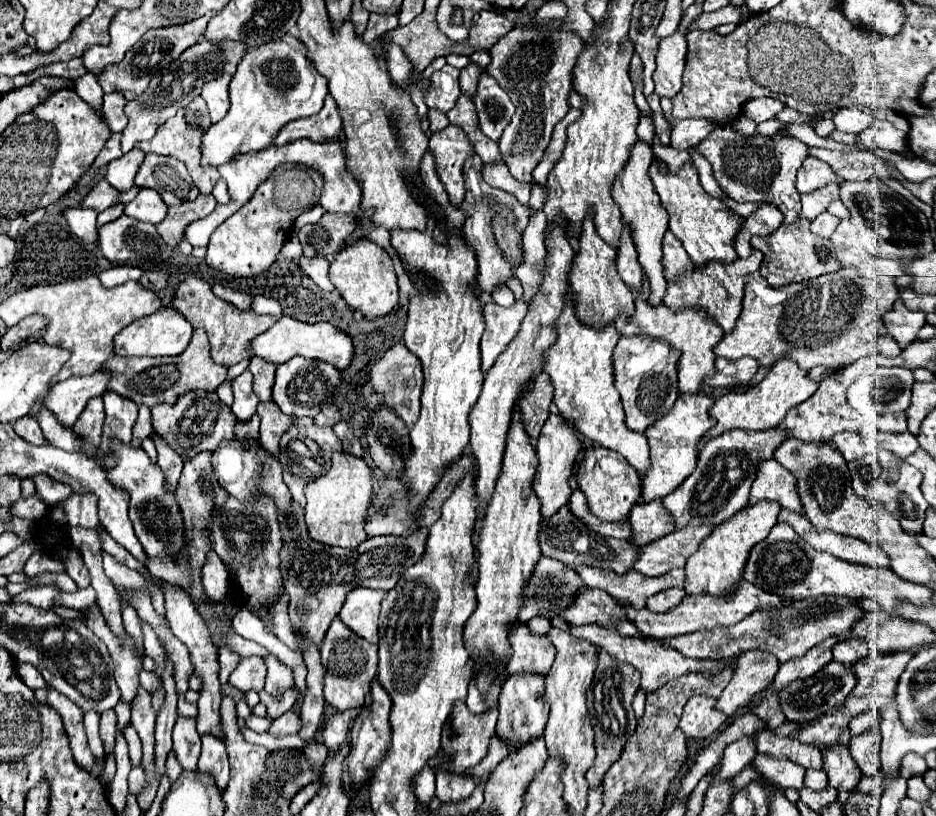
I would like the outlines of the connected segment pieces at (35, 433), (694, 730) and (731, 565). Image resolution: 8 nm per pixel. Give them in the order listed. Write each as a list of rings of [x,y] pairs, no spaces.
[[[26,415],[24,419],[16,419],[16,423],[12,423],[12,427],[14,427],[14,431],[16,431],[20,437],[24,437],[28,443],[32,443],[32,445],[42,445],[42,431],[40,431],[38,423],[36,423],[30,415]]]
[[[694,695],[692,699],[686,701],[678,725],[686,733],[686,737],[704,739],[710,737],[714,731],[718,731],[724,721],[726,715],[722,711],[716,711],[714,697]]]
[[[760,501],[756,505],[748,505],[732,515],[728,521],[720,523],[708,539],[702,541],[700,549],[688,559],[684,571],[684,591],[686,595],[732,595],[736,583],[742,581],[742,573],[750,555],[750,549],[766,539],[770,529],[776,525],[776,515],[780,505],[772,501]]]

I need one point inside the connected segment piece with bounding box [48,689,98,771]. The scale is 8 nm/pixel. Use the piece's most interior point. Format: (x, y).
(73, 718)

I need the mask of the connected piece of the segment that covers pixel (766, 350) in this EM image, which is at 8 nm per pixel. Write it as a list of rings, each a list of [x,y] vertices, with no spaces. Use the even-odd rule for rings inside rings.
[[[844,267],[812,281],[792,283],[774,289],[756,271],[748,275],[744,289],[744,303],[738,323],[730,335],[724,335],[714,353],[724,359],[754,357],[762,367],[772,367],[776,361],[788,357],[804,371],[824,365],[838,371],[872,353],[894,353],[894,341],[884,327],[884,313],[892,309],[900,297],[894,279],[888,285],[860,277],[854,267]]]

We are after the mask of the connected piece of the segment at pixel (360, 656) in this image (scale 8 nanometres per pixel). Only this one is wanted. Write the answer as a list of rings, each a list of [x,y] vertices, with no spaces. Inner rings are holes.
[[[340,617],[332,619],[326,637],[320,645],[320,657],[324,667],[324,699],[338,711],[360,707],[368,693],[370,693],[370,681],[378,673],[378,647],[368,643],[366,639],[360,639],[358,635],[352,635],[344,623],[340,623]]]

